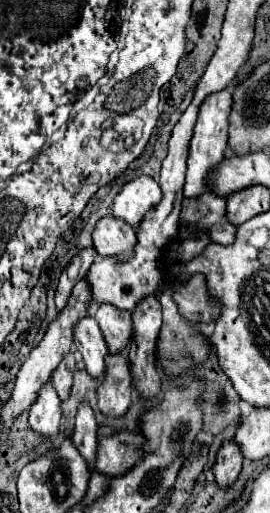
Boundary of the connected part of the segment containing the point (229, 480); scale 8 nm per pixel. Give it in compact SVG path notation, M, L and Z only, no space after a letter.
M228 441L220 447L218 451L218 457L216 457L216 463L212 467L212 473L214 473L214 481L218 487L230 487L236 483L238 475L240 475L240 469L242 469L242 453L238 449L238 445L234 441Z

